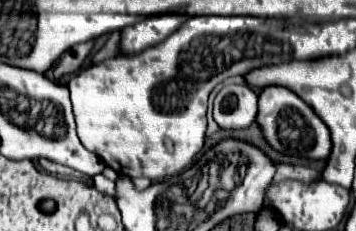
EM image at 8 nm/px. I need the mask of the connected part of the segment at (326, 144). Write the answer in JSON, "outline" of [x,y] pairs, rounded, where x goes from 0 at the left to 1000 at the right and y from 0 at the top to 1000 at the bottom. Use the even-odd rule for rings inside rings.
{"outline":[[[784,368],[739,377],[728,403],[722,524],[756,628],[778,654],[834,680],[868,680],[868,688],[919,688],[930,671],[930,576],[919,541],[885,498],[885,481],[846,420],[834,420],[806,377],[784,377]]]}

